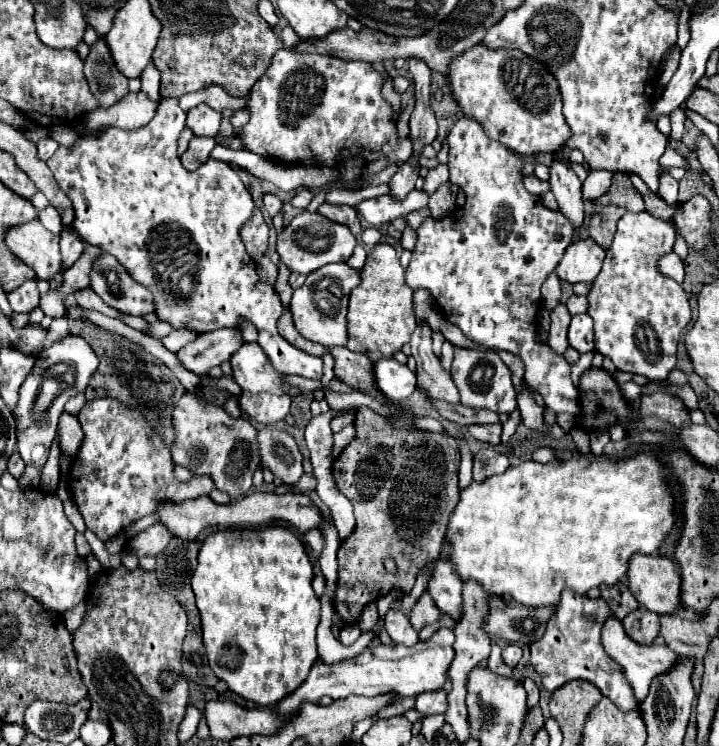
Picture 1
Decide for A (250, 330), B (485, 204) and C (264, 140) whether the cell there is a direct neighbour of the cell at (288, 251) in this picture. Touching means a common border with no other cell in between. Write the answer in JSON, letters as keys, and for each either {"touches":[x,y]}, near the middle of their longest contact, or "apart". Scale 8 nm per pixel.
{"A":"apart","B":"apart","C":"apart"}

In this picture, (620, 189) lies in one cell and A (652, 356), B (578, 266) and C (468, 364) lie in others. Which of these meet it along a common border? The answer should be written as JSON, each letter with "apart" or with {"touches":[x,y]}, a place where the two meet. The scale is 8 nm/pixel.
{"A":{"touches":[616,225]},"B":{"touches":[596,243]},"C":"apart"}

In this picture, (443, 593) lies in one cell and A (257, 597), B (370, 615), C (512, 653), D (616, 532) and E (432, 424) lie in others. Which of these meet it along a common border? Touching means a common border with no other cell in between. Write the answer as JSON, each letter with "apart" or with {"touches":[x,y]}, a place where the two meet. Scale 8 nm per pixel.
{"A":"apart","B":"apart","C":"apart","D":{"touches":[454,571]},"E":"apart"}

